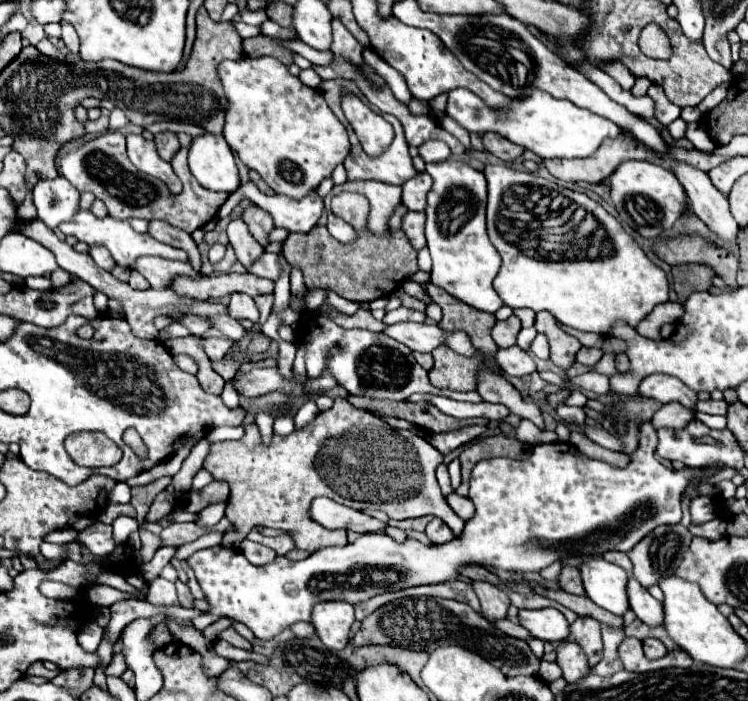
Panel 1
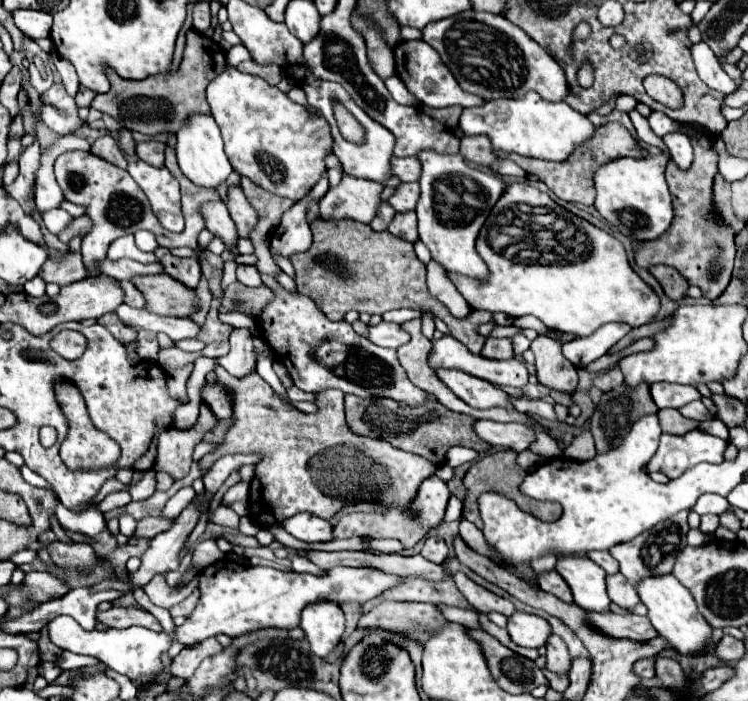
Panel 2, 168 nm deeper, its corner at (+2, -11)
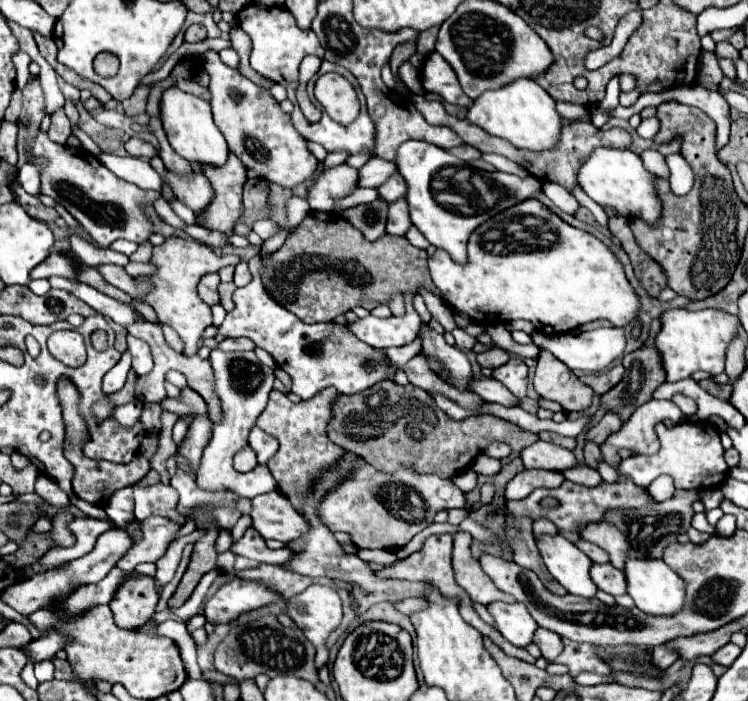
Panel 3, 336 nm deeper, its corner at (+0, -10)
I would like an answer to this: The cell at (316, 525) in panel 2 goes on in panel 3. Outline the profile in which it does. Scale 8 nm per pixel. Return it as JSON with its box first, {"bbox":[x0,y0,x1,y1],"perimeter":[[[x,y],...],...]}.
{"bbox":[251,490,311,544],"perimeter":[[[277,490],[261,494],[253,500],[251,518],[255,530],[259,530],[265,540],[275,538],[283,544],[293,542],[311,530],[311,524],[299,512],[295,512],[295,508],[283,500]]]}

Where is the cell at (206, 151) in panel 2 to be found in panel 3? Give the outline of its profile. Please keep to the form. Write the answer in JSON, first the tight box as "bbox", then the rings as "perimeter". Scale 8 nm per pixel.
{"bbox":[161,88,227,166],"perimeter":[[[169,88],[163,94],[161,100],[161,122],[165,128],[165,134],[169,138],[169,144],[175,148],[175,152],[185,158],[191,164],[209,164],[209,166],[225,166],[227,164],[227,142],[219,128],[213,124],[211,106],[207,100],[201,100],[193,94],[181,92],[177,88]]]}

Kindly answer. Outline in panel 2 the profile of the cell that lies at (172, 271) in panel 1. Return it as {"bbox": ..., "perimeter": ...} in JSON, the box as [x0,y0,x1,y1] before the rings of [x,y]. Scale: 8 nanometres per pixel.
{"bbox":[97,259,163,279],"perimeter":[[[103,259],[101,263],[97,263],[97,269],[113,279],[131,279],[135,275],[155,275],[155,273],[163,273],[163,267],[159,263],[151,263],[151,265],[143,265],[131,259],[119,259],[119,261],[111,261],[111,259]]]}

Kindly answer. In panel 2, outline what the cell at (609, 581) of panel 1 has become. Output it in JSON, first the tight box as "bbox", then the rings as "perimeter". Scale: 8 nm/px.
{"bbox":[555,555,609,611],"perimeter":[[[559,555],[555,571],[573,591],[573,599],[587,611],[609,611],[605,571],[585,555]]]}

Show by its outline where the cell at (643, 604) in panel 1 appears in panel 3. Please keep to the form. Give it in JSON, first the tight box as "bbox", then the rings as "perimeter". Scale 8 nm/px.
{"bbox":[591,564,627,596],"perimeter":[[[593,564],[591,566],[591,578],[595,580],[599,590],[603,590],[611,596],[627,594],[625,574],[621,570],[615,570],[611,564]]]}

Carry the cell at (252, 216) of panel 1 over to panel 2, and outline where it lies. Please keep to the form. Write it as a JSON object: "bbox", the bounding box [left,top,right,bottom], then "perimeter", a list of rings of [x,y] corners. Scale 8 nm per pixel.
{"bbox":[227,187,257,237],"perimeter":[[[229,187],[227,189],[227,209],[229,215],[237,227],[239,237],[247,237],[249,231],[257,223],[257,211],[247,203],[241,187]]]}

